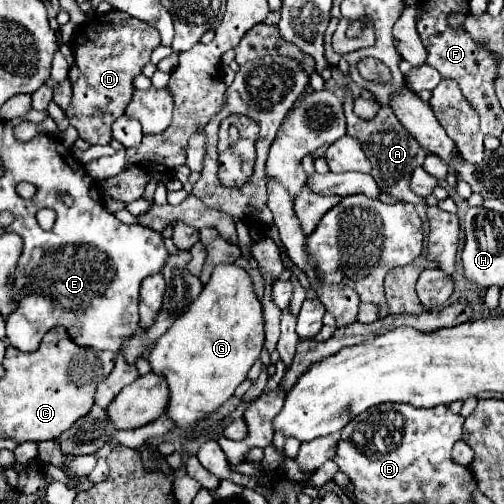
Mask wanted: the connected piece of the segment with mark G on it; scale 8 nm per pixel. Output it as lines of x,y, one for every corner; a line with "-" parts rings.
235,264
217,266
197,300
149,352
151,372
167,380
169,402
165,414
177,430
193,434
205,418
233,398
235,388
259,358
263,340
263,310
251,288
249,274

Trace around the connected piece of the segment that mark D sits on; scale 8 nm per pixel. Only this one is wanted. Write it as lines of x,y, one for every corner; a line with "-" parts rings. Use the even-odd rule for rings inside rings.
119,10
93,16
77,28
71,46
81,74
73,82
73,100
65,114
83,140
89,144
111,142
111,124
123,116
125,106
135,92
133,80
141,74
153,48
159,46
159,42
159,32
153,26

